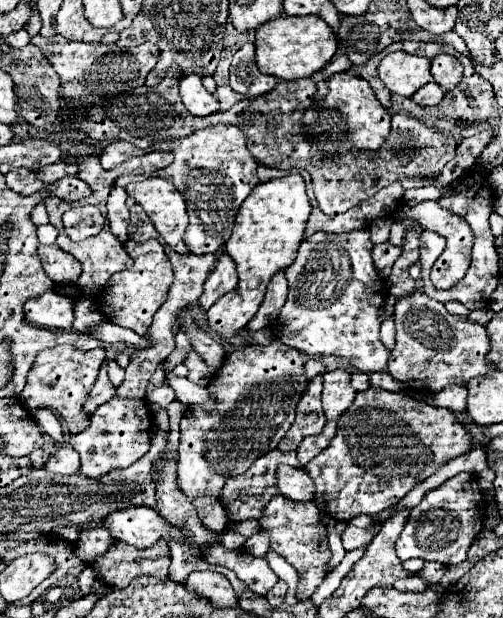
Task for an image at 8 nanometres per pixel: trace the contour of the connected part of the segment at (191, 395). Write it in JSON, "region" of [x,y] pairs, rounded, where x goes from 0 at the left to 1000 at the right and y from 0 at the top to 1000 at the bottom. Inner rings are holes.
{"region":[[[330,602],[330,618],[342,625],[342,631],[354,638],[358,650],[370,654],[398,654],[410,657],[410,663],[421,663],[421,654],[414,647],[414,631],[402,625],[390,625],[374,612],[354,612],[346,602]]]}

